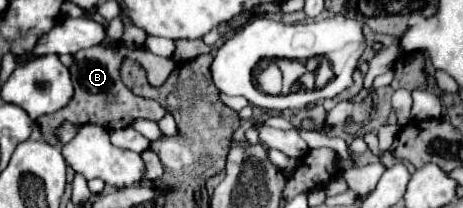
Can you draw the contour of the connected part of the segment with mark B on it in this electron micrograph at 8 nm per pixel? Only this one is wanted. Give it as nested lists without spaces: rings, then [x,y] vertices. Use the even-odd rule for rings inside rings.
[[[115,44],[115,46],[91,46],[85,50],[79,50],[73,56],[73,64],[69,66],[71,78],[73,78],[73,86],[75,86],[75,94],[69,100],[69,104],[53,114],[45,114],[37,120],[37,124],[41,126],[43,138],[51,140],[53,130],[57,128],[57,124],[61,124],[63,120],[69,122],[77,122],[77,124],[99,124],[107,130],[117,130],[117,128],[125,128],[129,126],[135,118],[149,118],[149,120],[159,120],[165,110],[159,102],[149,100],[149,98],[141,98],[135,96],[119,78],[119,64],[123,62],[123,58],[127,58],[131,54],[131,50],[123,44]]]

